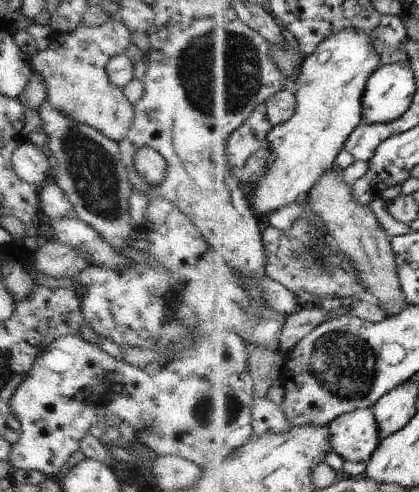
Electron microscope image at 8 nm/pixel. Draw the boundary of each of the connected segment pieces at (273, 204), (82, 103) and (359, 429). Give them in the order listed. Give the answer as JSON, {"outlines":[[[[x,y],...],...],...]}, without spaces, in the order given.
{"outlines":[[[[349,29],[340,34],[333,34],[311,57],[305,58],[294,88],[297,93],[298,108],[296,114],[284,124],[274,127],[269,139],[276,162],[271,171],[251,192],[254,208],[259,214],[269,215],[294,204],[308,195],[321,181],[323,175],[336,165],[336,158],[347,148],[349,138],[363,123],[364,99],[367,84],[371,76],[384,66],[383,53],[377,50],[373,37],[364,31]]],[[[118,18],[108,19],[97,27],[87,27],[80,24],[74,32],[52,34],[51,46],[30,59],[33,72],[38,73],[47,84],[47,100],[56,107],[56,110],[71,116],[82,124],[94,127],[117,143],[124,140],[128,134],[134,120],[134,109],[123,90],[109,81],[105,68],[112,57],[121,55],[128,50],[128,46],[132,43],[132,35],[129,31],[130,29],[124,26]]],[[[373,408],[358,409],[339,416],[329,429],[333,450],[345,460],[368,464],[382,442],[381,428]]]]}

